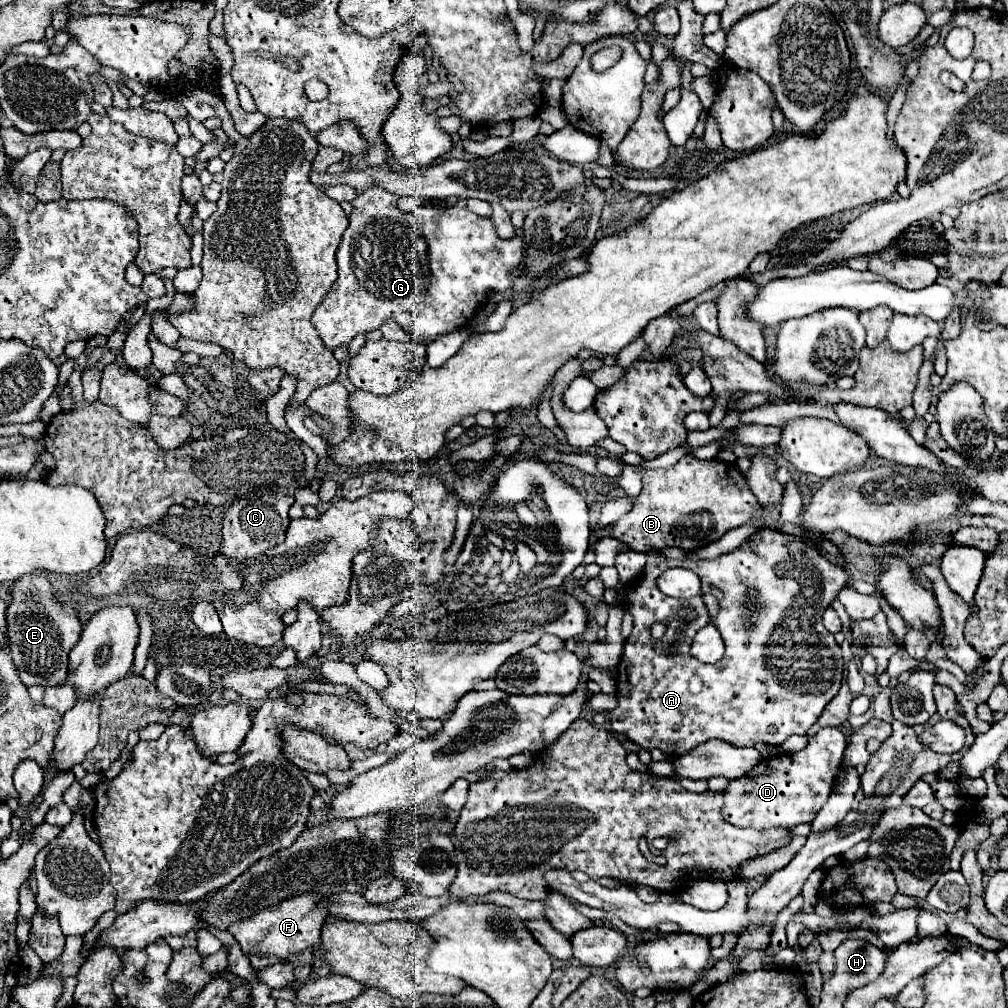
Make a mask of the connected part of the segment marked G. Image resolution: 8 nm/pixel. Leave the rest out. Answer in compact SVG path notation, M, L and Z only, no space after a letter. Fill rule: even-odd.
M372 187L372 189L366 189L362 195L358 195L354 201L352 201L352 213L350 213L350 225L348 229L344 231L342 235L342 241L338 245L338 251L336 251L336 261L338 261L338 279L336 283L332 285L332 289L328 291L326 299L322 301L322 305L314 311L314 317L312 317L312 323L316 325L324 345L328 349L336 349L340 345L348 345L350 339L358 333L368 333L372 331L374 327L372 325L382 325L386 319L394 319L408 335L414 335L414 337L440 337L440 335L446 335L446 333L452 333L464 325L468 325L474 315L476 315L476 309L480 307L480 303L488 297L488 291L492 287L492 291L506 291L508 287L512 287L512 271L518 269L522 265L522 259L524 259L524 241L520 237L512 237L512 239L500 239L498 233L496 233L496 227L494 227L494 221L490 217L480 217L472 211L468 211L466 203L464 201L458 201L458 205L454 207L432 207L432 205L426 205L426 207L420 207L418 209L418 215L416 213L402 213L396 209L396 201L398 197L396 195L390 195L388 191L380 189L380 187Z

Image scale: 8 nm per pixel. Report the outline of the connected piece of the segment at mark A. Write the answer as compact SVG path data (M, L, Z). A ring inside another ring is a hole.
M760 531L738 549L710 561L674 561L664 559L658 553L648 553L644 573L634 579L638 583L628 585L624 597L624 607L630 609L634 617L634 631L626 639L617 666L616 681L626 688L618 691L618 709L614 713L610 711L612 729L644 749L658 747L672 757L686 755L710 739L720 739L734 747L754 747L756 743L782 745L790 735L806 735L842 683L840 645L834 641L834 635L824 629L822 613L830 607L840 589L848 585L848 575L842 567L826 561L820 555L820 547L822 541L816 539L798 539L778 531ZM662 565L682 565L694 571L702 583L700 595L688 601L666 597L656 585ZM708 593L720 601L720 613L716 615L714 625L726 645L724 657L714 665L700 663L688 651L696 631L710 621L702 601ZM686 605L696 607L698 611L698 619L694 623L676 619L676 611ZM656 621L668 621L662 639L654 639L650 635L650 627ZM678 627L684 631L682 637L678 637ZM668 647L676 647L678 655L666 655L664 649Z

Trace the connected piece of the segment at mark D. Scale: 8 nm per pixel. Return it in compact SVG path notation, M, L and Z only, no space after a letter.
M826 727L810 739L806 749L760 761L750 773L734 779L726 787L722 809L724 819L738 827L752 827L760 831L770 827L790 829L800 823L810 823L834 789L844 749L846 735L838 727Z

